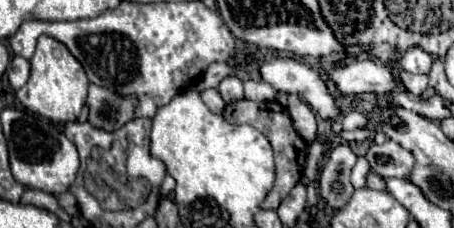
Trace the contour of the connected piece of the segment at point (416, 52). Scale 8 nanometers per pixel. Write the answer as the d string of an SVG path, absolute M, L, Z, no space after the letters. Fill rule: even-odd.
M411 47L401 55L397 65L411 73L427 73L427 55L429 53L423 51L421 47Z

